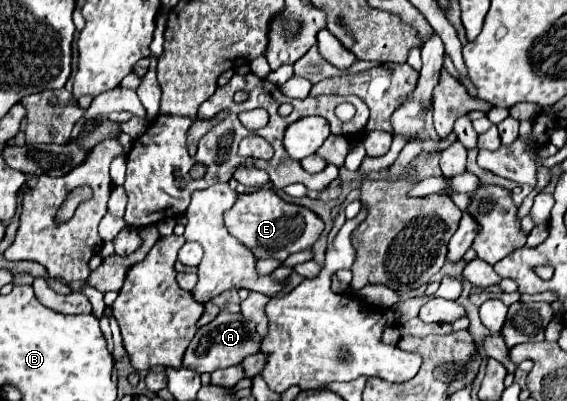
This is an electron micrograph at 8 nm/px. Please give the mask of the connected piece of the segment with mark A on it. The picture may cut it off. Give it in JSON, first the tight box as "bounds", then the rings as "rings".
{"bounds":[182,311,260,373],"rings":[[[220,311],[220,315],[212,323],[196,331],[192,343],[184,353],[182,367],[194,369],[198,373],[212,373],[216,369],[226,369],[230,365],[236,365],[244,357],[254,355],[258,351],[260,351],[260,337],[256,333],[256,325],[252,321],[246,321],[242,315]]]}

